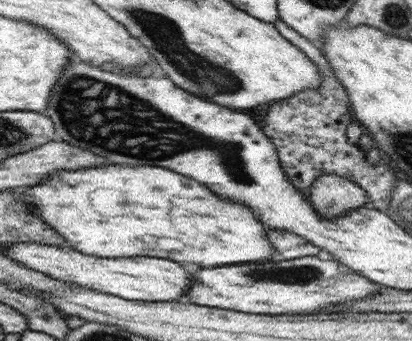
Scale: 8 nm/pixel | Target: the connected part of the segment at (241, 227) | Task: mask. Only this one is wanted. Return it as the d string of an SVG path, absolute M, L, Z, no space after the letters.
M107 165L107 167L79 169L79 171L59 171L59 173L51 175L49 181L45 181L37 187L26 188L25 193L29 195L31 203L35 203L41 217L55 231L59 231L71 243L71 247L75 247L75 249L79 249L81 253L87 253L87 255L97 255L97 257L149 255L149 257L165 257L165 259L173 259L173 261L191 261L191 263L197 263L201 267L219 267L219 265L231 265L231 263L251 263L251 261L276 259L275 249L265 235L265 225L255 217L251 207L247 207L247 204L239 203L235 199L223 199L223 197L215 195L207 185L203 185L195 179L187 179L185 175L179 175L179 173L175 173L171 169L165 169L165 167L117 167L117 165Z

